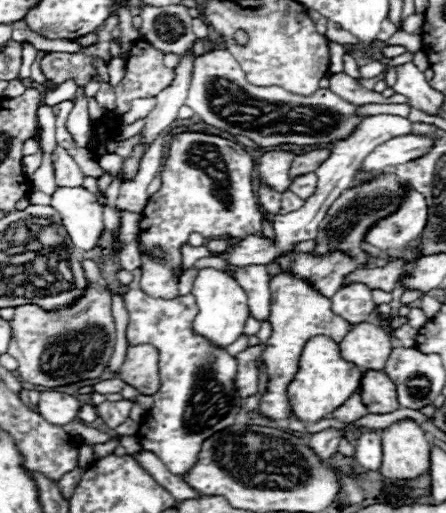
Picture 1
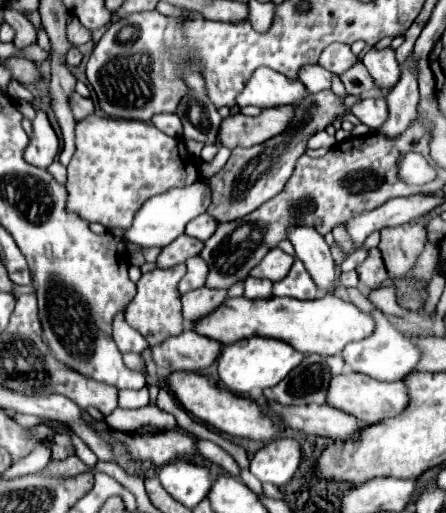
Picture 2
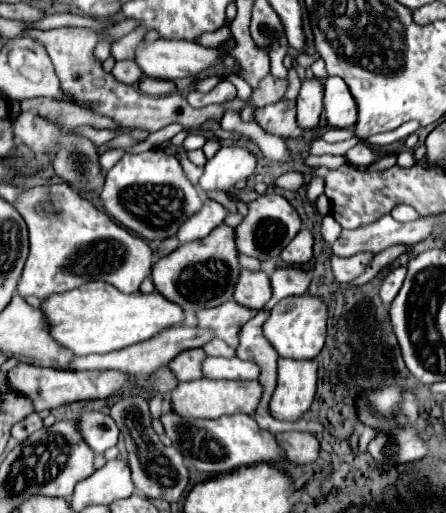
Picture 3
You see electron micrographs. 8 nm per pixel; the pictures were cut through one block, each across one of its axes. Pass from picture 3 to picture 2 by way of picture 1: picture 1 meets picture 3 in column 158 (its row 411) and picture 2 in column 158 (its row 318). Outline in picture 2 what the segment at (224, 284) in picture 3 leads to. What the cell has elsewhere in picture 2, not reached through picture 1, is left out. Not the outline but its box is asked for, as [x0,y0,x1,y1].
[126,264,186,344]

